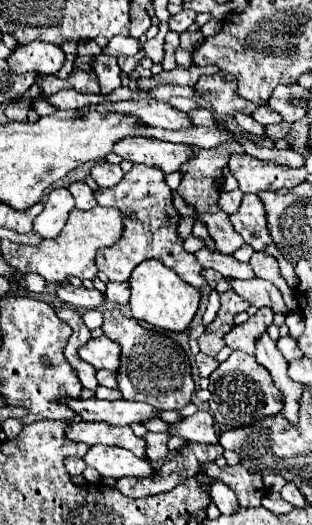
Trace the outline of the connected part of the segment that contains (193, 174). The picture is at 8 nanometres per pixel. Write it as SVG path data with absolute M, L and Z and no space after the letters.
M231 141L231 143L221 143L215 149L201 149L201 147L191 147L191 149L193 149L193 157L187 163L183 163L183 167L181 167L181 183L177 187L177 193L185 199L187 205L191 205L195 209L195 219L205 223L209 235L217 243L219 253L233 255L233 251L243 245L243 237L231 227L231 223L227 219L229 215L223 213L217 199L219 199L221 185L223 185L221 171L227 165L229 155L231 153L243 153L243 147L237 141Z

